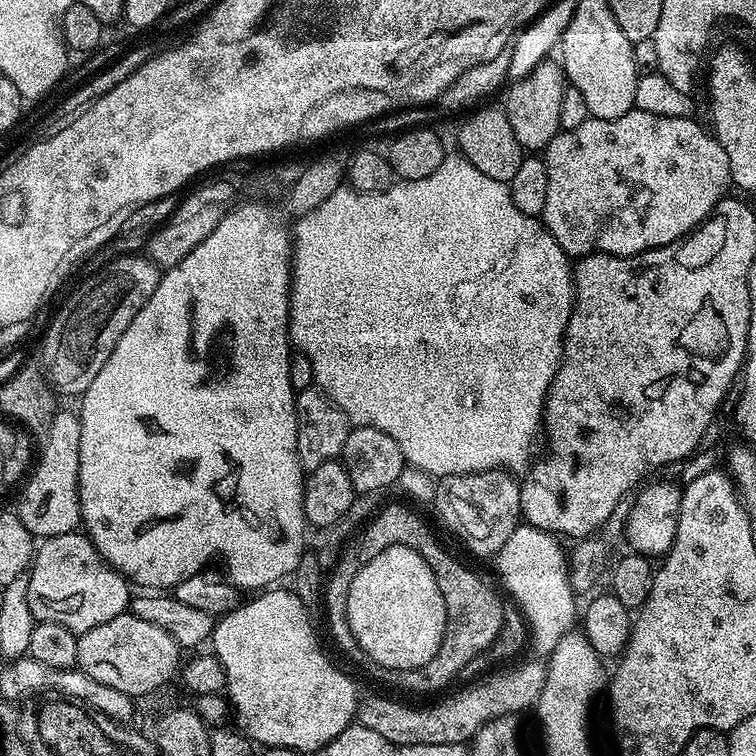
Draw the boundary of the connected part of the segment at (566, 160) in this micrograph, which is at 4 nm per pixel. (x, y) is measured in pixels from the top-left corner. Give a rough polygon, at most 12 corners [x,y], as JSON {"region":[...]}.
{"region":[[633,110],[542,152],[570,258],[684,239],[729,195],[692,116]]}

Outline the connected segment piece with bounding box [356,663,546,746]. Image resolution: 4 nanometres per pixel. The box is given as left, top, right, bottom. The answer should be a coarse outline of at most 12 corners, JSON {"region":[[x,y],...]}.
{"region":[[540,664],[504,666],[411,708],[368,696],[356,720],[394,746],[467,745],[499,716],[531,709]]}

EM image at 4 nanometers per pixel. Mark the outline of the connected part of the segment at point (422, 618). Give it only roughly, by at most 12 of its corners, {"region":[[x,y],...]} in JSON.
{"region":[[423,558],[360,565],[348,625],[376,668],[438,654],[448,606]]}

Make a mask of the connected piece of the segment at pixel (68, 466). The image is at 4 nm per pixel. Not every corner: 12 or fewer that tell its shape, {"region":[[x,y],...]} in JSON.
{"region":[[57,411],[14,505],[34,538],[77,531],[75,411]]}

